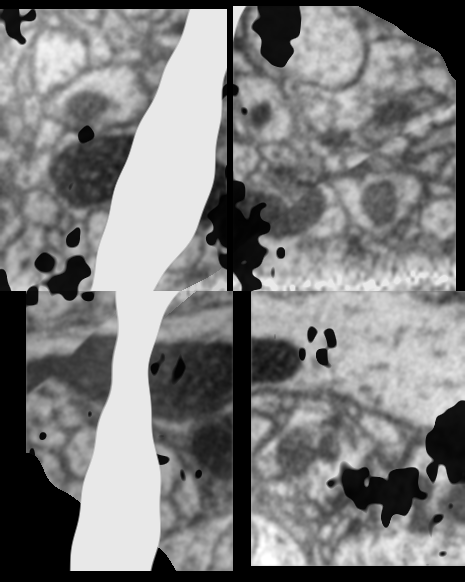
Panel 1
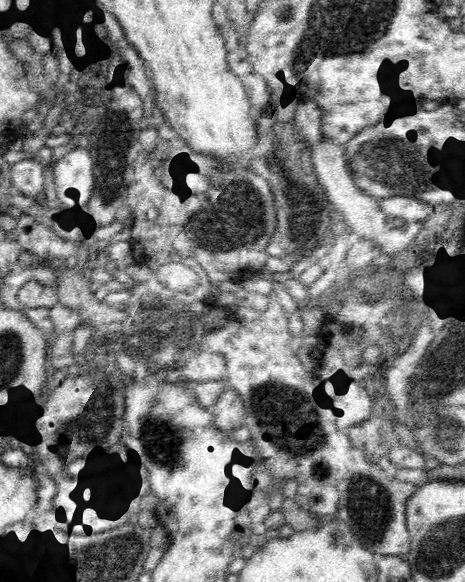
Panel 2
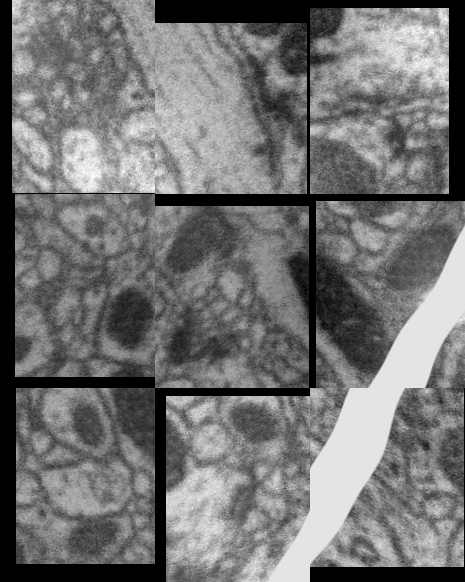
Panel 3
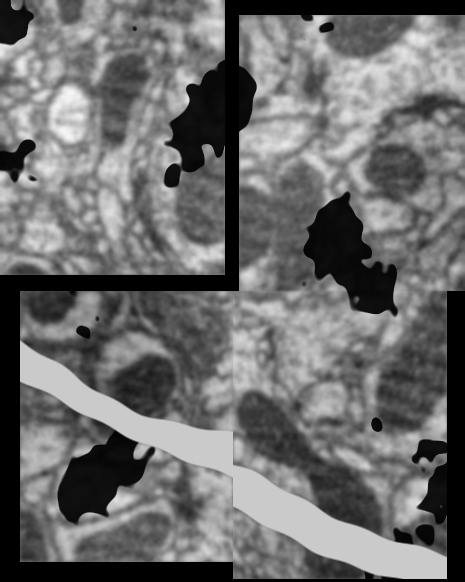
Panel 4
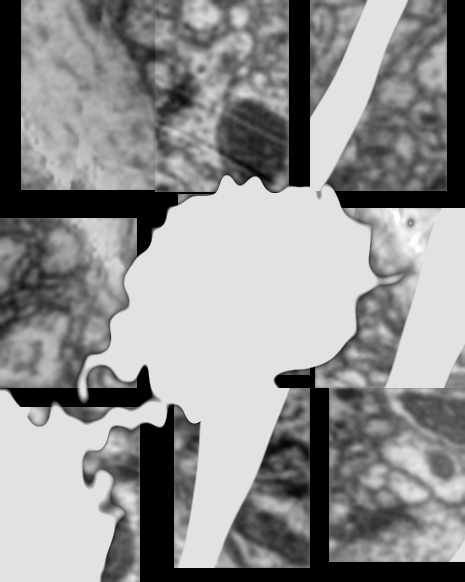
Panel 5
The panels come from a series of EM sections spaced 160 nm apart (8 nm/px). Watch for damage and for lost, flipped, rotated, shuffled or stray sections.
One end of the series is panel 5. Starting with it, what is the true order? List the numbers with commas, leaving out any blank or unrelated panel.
5, 1, 3, 2, 4

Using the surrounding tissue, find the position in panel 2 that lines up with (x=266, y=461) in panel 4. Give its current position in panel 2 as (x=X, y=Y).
(x=292, y=460)

